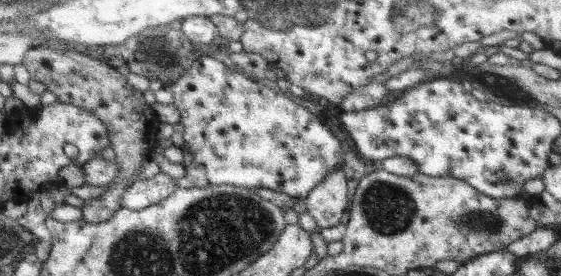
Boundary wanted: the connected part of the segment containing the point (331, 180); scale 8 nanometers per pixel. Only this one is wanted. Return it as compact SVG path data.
M339 168L305 200L310 213L321 228L336 228L348 220L351 198L349 180Z

